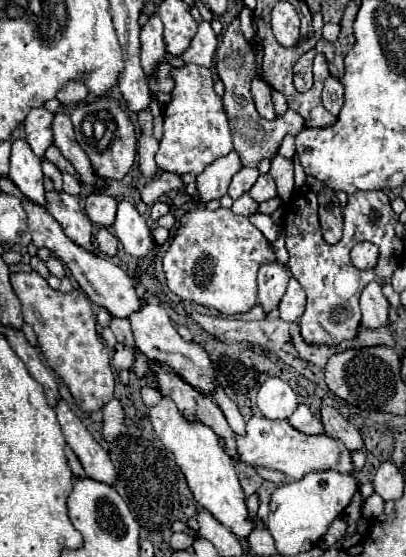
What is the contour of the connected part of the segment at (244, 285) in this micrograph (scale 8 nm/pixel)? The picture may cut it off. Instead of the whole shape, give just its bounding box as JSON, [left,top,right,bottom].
[164,206,276,316]

